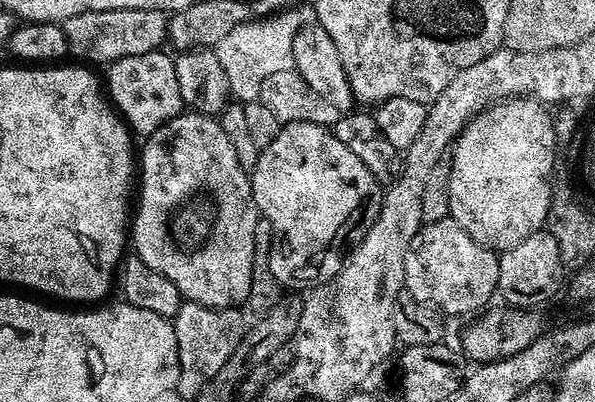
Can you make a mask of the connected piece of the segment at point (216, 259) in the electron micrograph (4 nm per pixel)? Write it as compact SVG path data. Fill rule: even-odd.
M194 110L184 111L182 114L178 116L174 116L172 120L169 122L165 122L157 131L152 132L150 136L146 137L145 143L147 144L143 148L141 148L141 180L143 176L143 189L138 189L137 192L137 211L133 216L133 252L134 255L137 255L143 259L145 262L145 266L153 266L153 270L157 270L157 274L165 274L165 278L169 278L169 282L173 282L173 286L177 286L178 290L184 296L186 301L195 304L205 305L207 308L218 308L220 310L229 310L230 307L235 305L237 302L239 304L244 303L249 294L249 278L253 278L253 234L257 230L257 222L261 219L259 214L259 207L255 204L255 199L253 198L253 194L251 193L251 181L249 179L248 173L244 171L239 166L237 162L237 158L235 157L235 151L233 150L233 146L229 142L229 138L223 133L221 130L221 126L219 125L218 119L212 118L210 116L204 116Z

